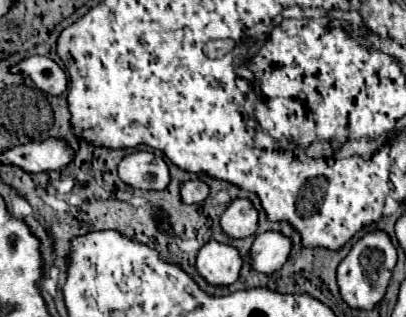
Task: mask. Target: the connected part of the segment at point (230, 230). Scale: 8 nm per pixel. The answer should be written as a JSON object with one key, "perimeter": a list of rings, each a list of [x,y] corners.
{"perimeter":[[[235,199],[221,215],[221,231],[231,239],[251,237],[257,229],[257,211],[247,199]]]}

